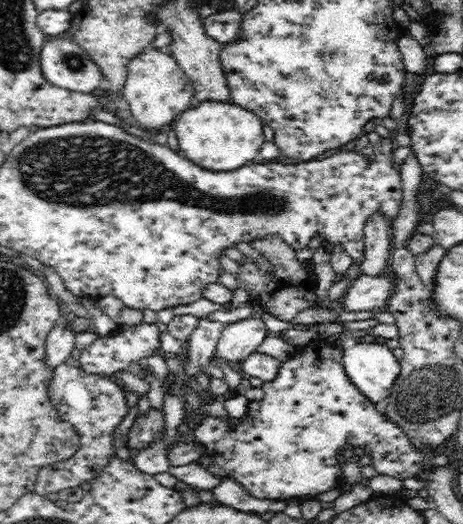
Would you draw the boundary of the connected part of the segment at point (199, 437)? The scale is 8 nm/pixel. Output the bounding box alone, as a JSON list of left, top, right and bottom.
[191,336,446,500]

